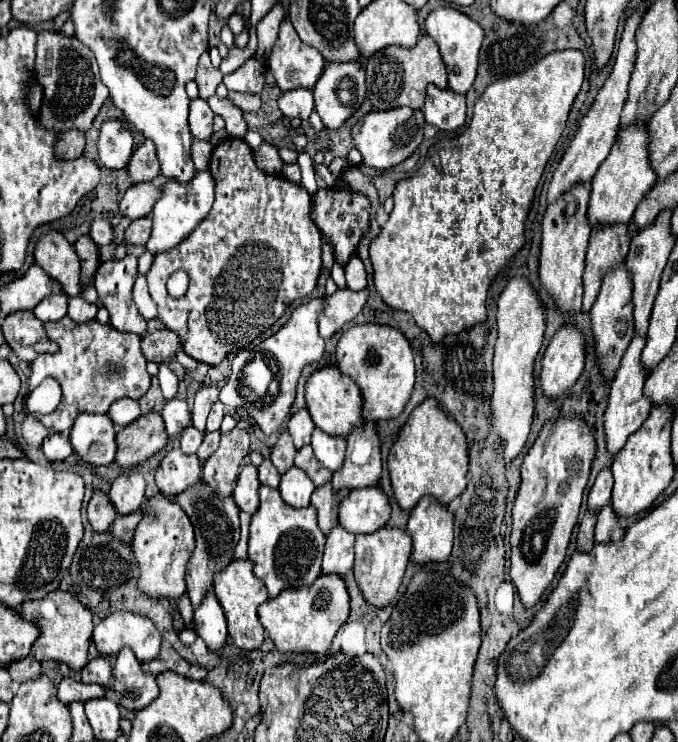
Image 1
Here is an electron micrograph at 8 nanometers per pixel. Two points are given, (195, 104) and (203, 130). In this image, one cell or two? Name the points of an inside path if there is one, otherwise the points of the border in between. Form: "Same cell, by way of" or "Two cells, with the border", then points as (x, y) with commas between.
Same cell, by way of (202, 129)

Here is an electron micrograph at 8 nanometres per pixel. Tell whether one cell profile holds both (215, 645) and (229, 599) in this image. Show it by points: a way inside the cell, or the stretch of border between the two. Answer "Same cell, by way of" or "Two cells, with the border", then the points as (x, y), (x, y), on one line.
Two cells, with the border (213, 588), (215, 596), (218, 598), (218, 601), (220, 602), (222, 609), (224, 610), (224, 615), (226, 616), (229, 640)

